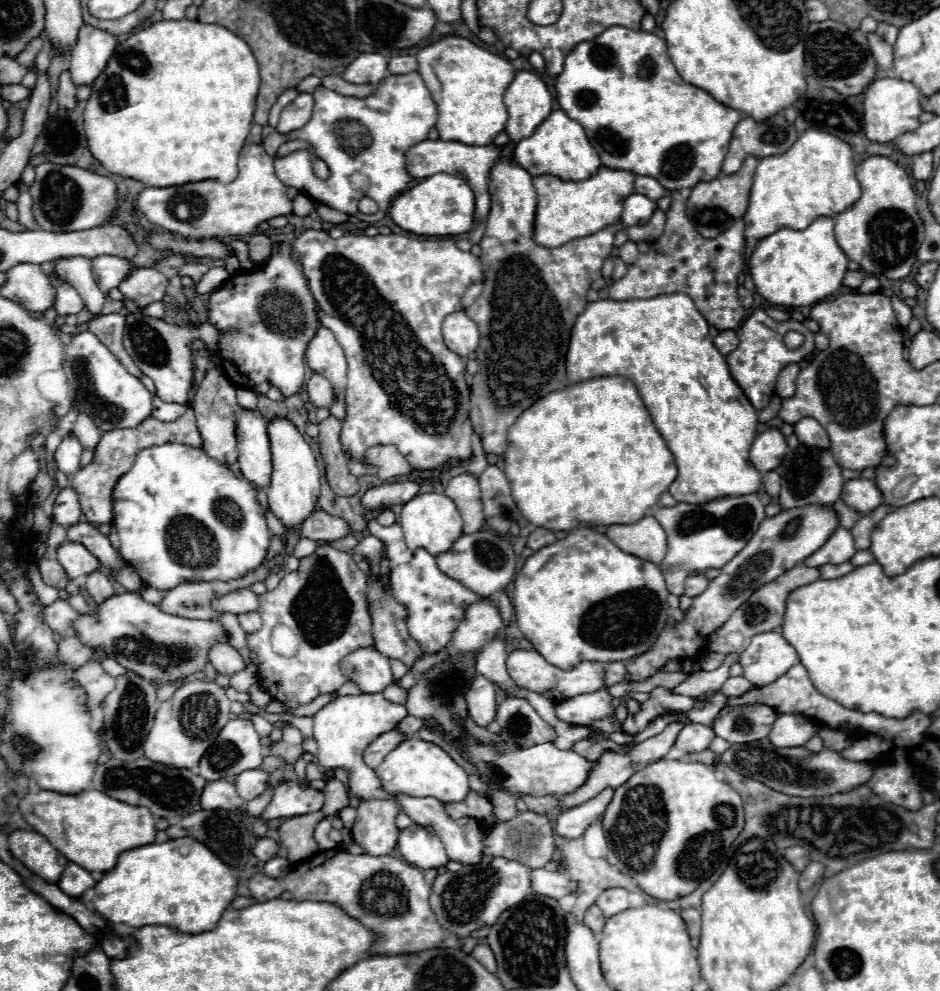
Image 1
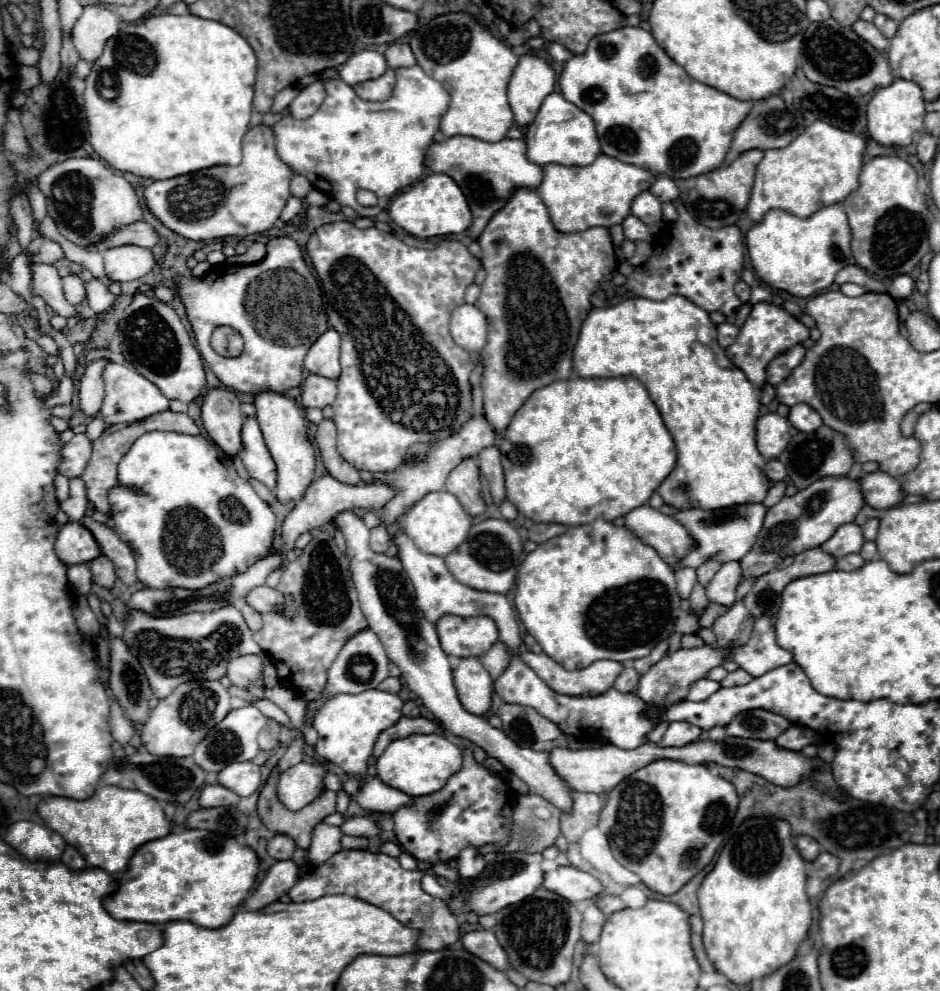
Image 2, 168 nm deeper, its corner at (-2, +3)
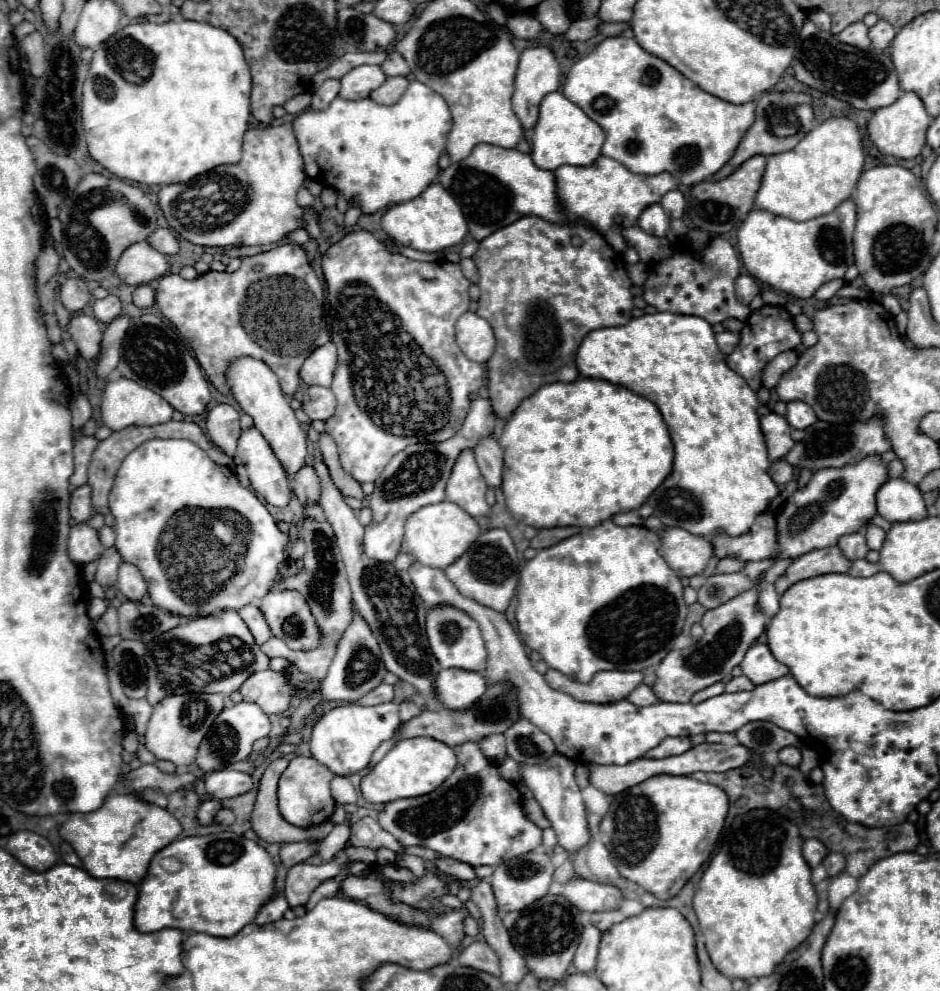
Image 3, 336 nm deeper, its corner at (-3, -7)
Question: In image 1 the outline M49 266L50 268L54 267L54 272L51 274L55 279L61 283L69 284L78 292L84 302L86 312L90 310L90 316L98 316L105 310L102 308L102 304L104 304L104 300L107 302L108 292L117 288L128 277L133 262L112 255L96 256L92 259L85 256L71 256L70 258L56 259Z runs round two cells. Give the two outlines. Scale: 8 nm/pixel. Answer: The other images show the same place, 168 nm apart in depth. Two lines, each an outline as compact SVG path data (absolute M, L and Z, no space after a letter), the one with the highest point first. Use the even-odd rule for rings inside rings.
M112 255L96 256L91 259L93 278L100 291L106 296L128 277L132 266L133 262Z
M71 256L70 258L60 258L49 264L54 267L51 272L59 282L69 284L81 296L85 310L90 310L90 316L98 316L104 312L102 304L107 302L106 295L100 291L91 272L91 259L85 256Z

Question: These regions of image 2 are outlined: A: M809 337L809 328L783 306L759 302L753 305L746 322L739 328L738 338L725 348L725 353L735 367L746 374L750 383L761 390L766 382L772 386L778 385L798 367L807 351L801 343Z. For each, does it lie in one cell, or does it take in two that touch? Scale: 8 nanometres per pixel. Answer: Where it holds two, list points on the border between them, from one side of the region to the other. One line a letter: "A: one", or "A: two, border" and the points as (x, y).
A: two, border (800, 344), (798, 343), (781, 352), (765, 367), (765, 379), (767, 381)

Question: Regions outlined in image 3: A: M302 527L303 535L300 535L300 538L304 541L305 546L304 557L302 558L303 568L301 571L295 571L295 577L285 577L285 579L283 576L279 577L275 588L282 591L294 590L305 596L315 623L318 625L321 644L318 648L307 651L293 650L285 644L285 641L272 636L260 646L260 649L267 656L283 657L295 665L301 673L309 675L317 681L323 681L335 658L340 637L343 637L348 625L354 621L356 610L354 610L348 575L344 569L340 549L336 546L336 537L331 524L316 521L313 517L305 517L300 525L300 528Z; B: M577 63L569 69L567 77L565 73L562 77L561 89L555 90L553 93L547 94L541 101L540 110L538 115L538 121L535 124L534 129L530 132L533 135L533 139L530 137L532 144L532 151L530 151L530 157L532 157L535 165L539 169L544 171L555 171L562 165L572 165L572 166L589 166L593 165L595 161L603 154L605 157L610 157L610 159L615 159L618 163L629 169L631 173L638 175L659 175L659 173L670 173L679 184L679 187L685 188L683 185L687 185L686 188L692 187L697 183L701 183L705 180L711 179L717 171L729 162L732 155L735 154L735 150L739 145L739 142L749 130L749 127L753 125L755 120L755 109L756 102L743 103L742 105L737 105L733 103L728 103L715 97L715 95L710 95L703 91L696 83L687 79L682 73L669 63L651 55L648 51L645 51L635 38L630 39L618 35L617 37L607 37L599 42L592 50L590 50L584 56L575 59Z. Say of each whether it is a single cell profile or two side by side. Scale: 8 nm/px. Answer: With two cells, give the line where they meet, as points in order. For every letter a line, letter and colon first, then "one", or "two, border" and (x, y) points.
A: one
B: two, border (561, 89), (604, 133), (605, 137), (601, 147), (602, 153)

